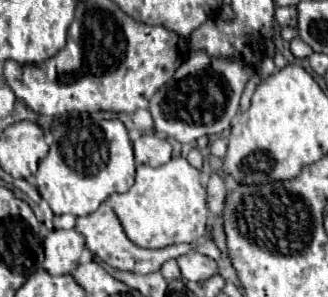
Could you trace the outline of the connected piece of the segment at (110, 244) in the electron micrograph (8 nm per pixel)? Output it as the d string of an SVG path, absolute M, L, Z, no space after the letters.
M102 203L94 213L86 215L86 217L78 217L78 223L76 223L76 231L80 231L84 237L86 237L86 245L90 247L90 251L100 257L104 263L108 263L110 267L114 269L120 269L120 271L130 271L130 273L142 273L142 275L148 275L148 273L156 273L160 271L160 267L168 261L168 259L176 259L180 255L186 255L190 249L196 249L198 245L196 243L188 243L188 245L168 245L168 247L162 247L162 249L144 249L144 247L138 247L136 243L132 243L116 213L112 211L112 207L108 203Z

